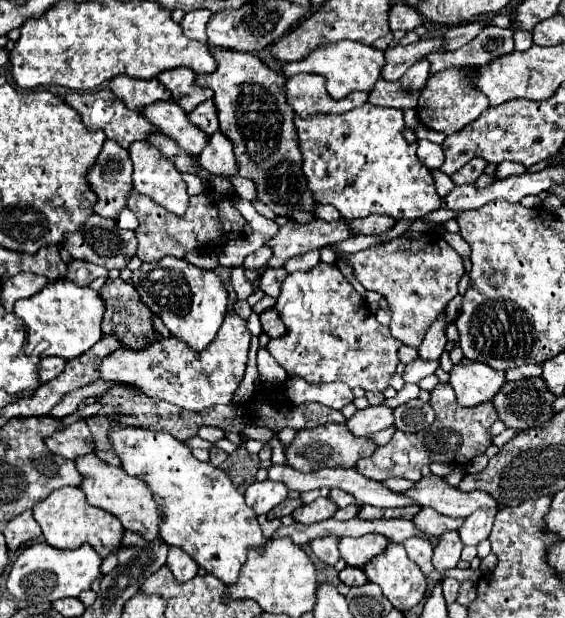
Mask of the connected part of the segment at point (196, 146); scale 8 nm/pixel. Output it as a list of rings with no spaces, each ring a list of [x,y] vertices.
[[[164,101],[164,105],[152,105],[148,113],[142,113],[154,125],[160,125],[160,131],[172,137],[182,149],[188,149],[192,155],[200,155],[202,149],[208,145],[210,135],[198,129],[194,123],[188,121],[188,113],[180,109],[174,101]]]

